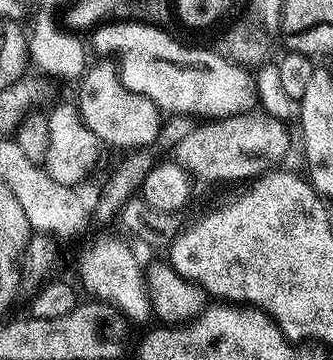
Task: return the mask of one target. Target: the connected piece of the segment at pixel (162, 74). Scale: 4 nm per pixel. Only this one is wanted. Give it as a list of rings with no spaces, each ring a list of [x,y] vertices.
[[[116,19],[113,25],[100,25],[92,33],[92,45],[90,41],[90,49],[93,53],[96,52],[100,59],[112,59],[108,57],[117,57],[120,60],[120,65],[118,64],[118,72],[120,75],[120,82],[124,84],[126,88],[130,91],[134,91],[138,95],[146,95],[146,99],[150,99],[156,104],[159,109],[161,109],[165,114],[188,114],[195,119],[215,119],[218,117],[233,117],[239,113],[249,112],[257,104],[257,91],[256,91],[256,78],[247,68],[236,65],[234,62],[228,61],[223,58],[222,55],[213,51],[211,48],[208,49],[187,49],[180,41],[175,41],[167,32],[167,28],[161,27],[159,25],[146,25],[143,20],[140,19]]]

